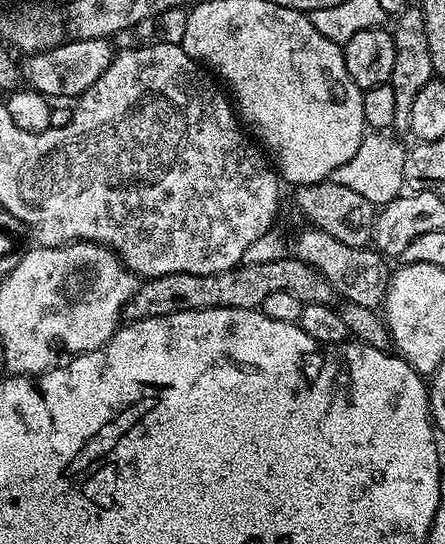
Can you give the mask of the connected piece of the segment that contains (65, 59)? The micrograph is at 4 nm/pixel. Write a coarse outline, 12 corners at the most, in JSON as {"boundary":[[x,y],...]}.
{"boundary":[[107,37],[75,38],[21,63],[49,98],[78,98],[106,72]]}

